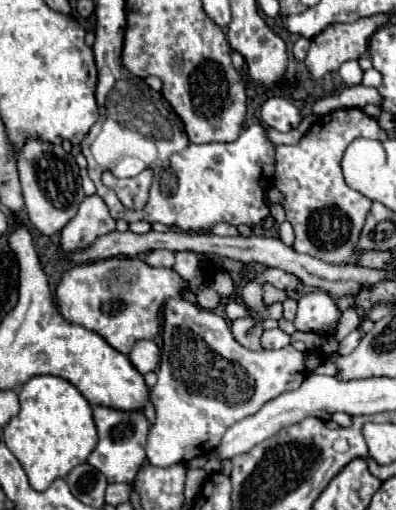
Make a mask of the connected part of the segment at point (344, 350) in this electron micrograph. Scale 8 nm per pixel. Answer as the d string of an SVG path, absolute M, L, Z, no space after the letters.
M359 331L349 333L349 335L341 341L341 355L349 355L349 353L359 345L359 339L361 339L361 333L359 333Z

